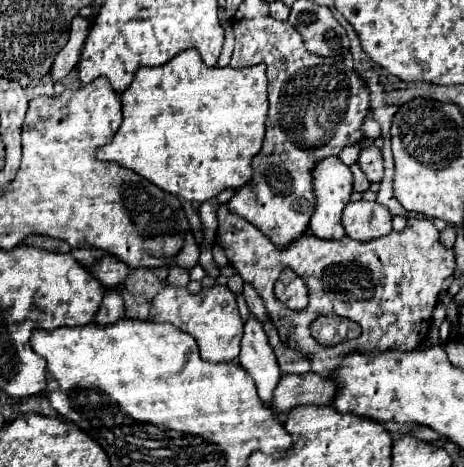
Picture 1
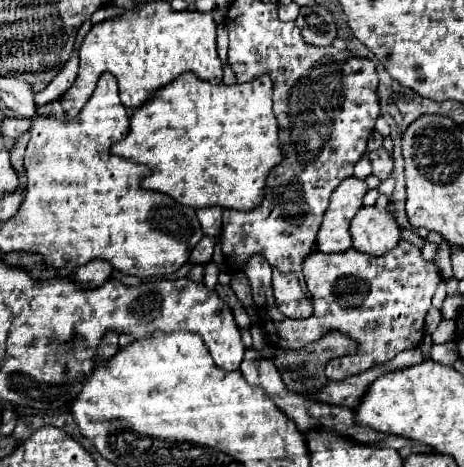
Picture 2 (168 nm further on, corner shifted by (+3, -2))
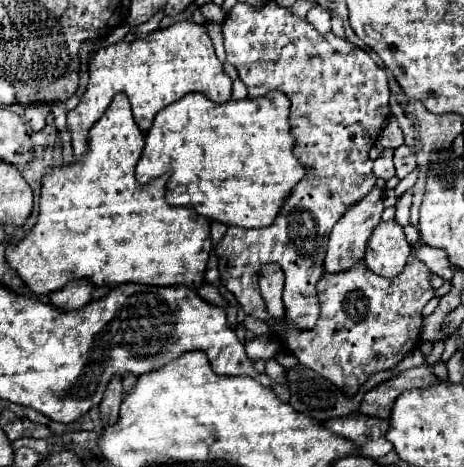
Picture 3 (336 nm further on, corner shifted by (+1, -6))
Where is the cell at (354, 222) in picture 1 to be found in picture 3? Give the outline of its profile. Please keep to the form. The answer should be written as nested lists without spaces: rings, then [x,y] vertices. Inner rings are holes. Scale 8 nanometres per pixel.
[[[387,221],[373,231],[363,261],[373,273],[393,279],[407,265],[409,253],[411,253],[411,245],[405,237],[403,227],[395,221]]]

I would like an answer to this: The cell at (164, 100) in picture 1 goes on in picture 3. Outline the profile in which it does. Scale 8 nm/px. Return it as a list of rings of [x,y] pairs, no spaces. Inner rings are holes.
[[[269,91],[259,99],[229,101],[225,105],[215,105],[201,93],[189,93],[157,113],[153,127],[145,137],[143,155],[135,167],[137,181],[147,185],[159,175],[171,173],[167,185],[171,187],[167,193],[167,203],[195,207],[199,215],[225,225],[237,225],[245,229],[269,227],[281,211],[285,199],[307,173],[293,153],[295,137],[291,135],[289,107],[289,99],[279,91]]]

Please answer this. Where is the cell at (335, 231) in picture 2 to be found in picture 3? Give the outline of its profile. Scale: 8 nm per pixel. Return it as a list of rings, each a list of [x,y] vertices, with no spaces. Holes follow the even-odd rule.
[[[375,187],[375,191],[371,191],[371,195],[367,195],[367,199],[363,199],[363,203],[353,205],[339,219],[339,223],[333,227],[333,231],[329,235],[329,245],[327,245],[327,255],[325,255],[325,271],[327,273],[349,271],[353,265],[357,265],[365,257],[365,249],[369,243],[371,231],[381,223],[383,209],[385,209],[383,207],[383,191],[379,187]]]

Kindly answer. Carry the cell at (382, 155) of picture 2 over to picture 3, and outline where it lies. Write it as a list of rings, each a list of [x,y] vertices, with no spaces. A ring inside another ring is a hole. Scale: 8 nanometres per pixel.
[[[385,149],[381,157],[375,159],[375,167],[373,173],[381,179],[391,179],[395,175],[395,167],[393,167],[393,149]]]

